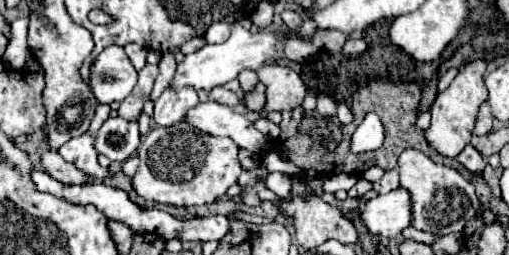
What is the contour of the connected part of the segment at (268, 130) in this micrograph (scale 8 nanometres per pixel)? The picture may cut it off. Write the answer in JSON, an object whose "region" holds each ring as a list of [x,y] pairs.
{"region":[[[260,118],[260,120],[256,120],[254,122],[254,126],[264,134],[264,136],[268,136],[268,138],[276,138],[278,136],[278,132],[280,132],[280,128],[276,126],[276,124],[272,124],[270,120],[266,120],[266,118]]]}

